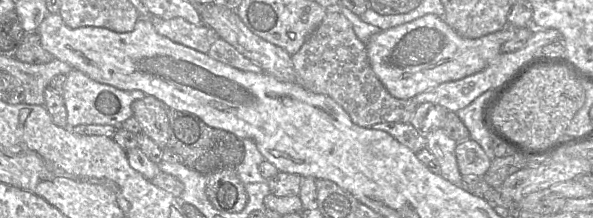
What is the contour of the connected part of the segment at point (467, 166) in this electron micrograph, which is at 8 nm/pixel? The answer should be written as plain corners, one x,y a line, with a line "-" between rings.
471,138
458,142
455,153
462,176
476,175
482,178
491,165
491,159
482,147

